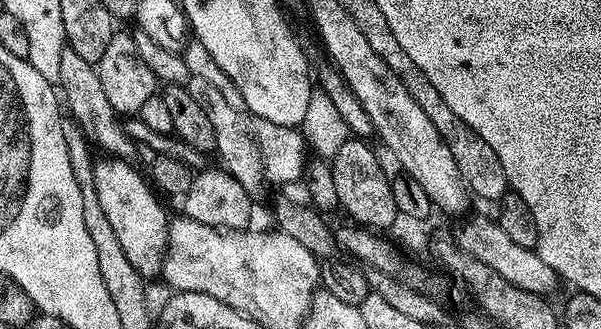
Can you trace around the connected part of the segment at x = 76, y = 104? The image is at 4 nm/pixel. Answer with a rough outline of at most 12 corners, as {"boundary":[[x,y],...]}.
{"boundary":[[67,48],[59,90],[98,151],[133,160],[138,145],[107,101],[97,67]]}

